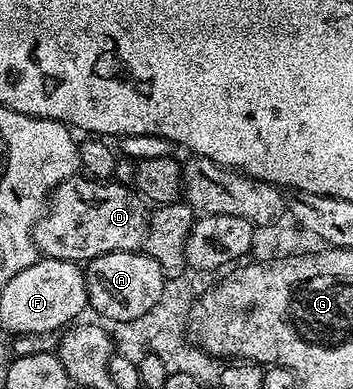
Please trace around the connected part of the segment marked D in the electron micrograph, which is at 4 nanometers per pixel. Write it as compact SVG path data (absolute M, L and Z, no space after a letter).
M75 176L50 194L34 226L34 243L41 257L85 264L108 252L137 251L145 243L147 225L147 203L131 187L117 180Z

